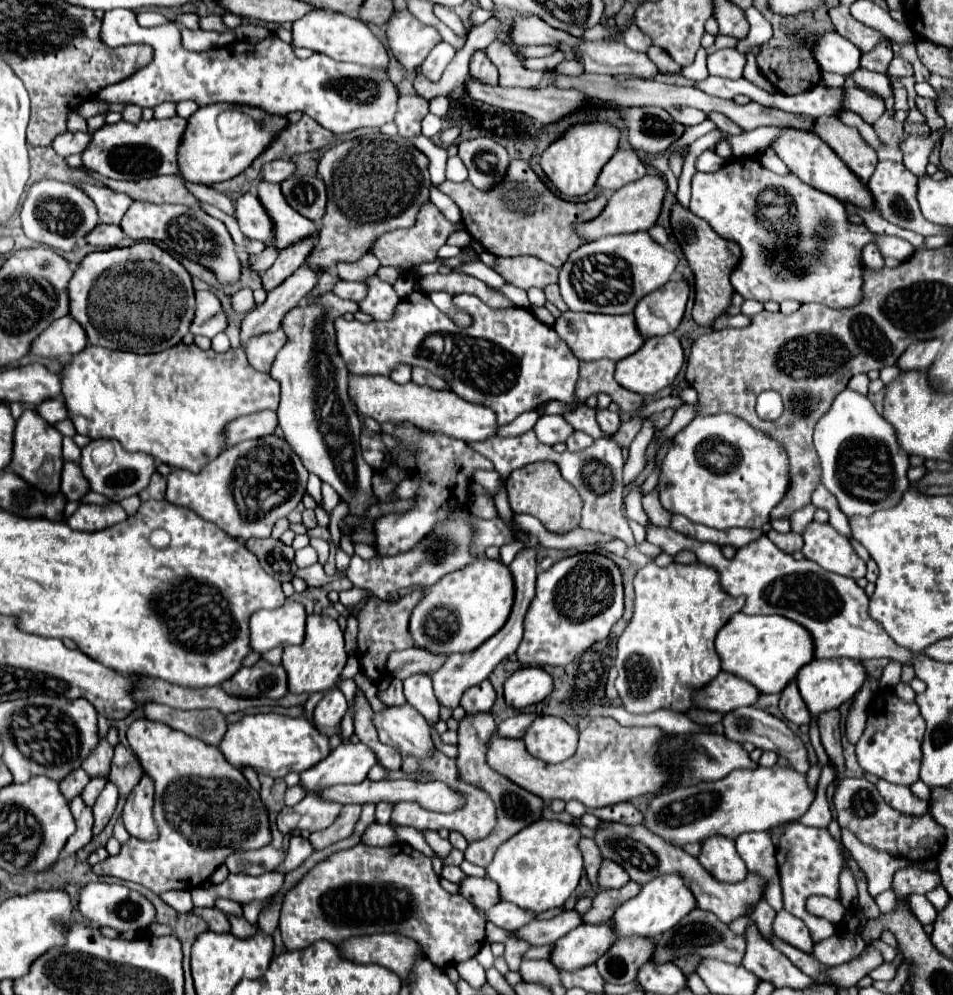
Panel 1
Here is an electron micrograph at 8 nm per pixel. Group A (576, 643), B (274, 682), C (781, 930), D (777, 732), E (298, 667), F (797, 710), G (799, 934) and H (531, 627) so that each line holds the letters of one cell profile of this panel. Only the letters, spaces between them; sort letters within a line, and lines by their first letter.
A H
B
C G
D
E
F

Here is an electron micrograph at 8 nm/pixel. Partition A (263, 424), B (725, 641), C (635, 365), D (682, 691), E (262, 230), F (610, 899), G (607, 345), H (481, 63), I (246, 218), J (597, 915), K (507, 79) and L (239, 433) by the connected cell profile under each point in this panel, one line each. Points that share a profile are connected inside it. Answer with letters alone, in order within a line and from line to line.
A L
B
C
D
E I
F J
G
H
K

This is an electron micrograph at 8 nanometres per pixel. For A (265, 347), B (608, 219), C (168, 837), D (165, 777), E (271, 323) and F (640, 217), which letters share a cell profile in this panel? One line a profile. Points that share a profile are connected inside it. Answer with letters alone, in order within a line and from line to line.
A
B F
C D
E

